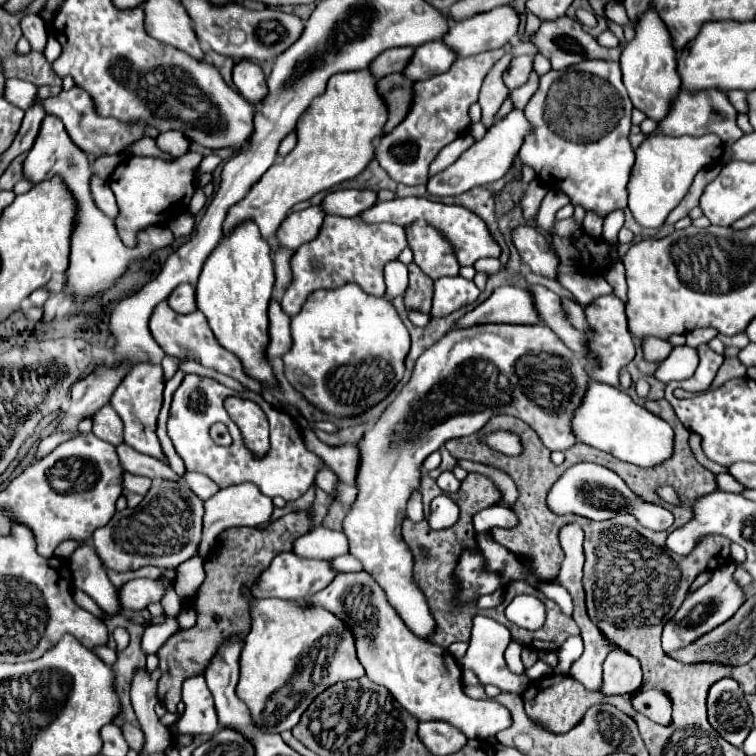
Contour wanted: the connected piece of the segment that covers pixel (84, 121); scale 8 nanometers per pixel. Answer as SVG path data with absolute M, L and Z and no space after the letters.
M72 88L68 92L60 92L58 96L46 100L46 104L42 104L42 108L46 108L46 114L52 114L52 116L56 116L56 118L60 118L64 122L70 138L74 140L74 144L78 148L82 148L86 154L94 154L94 156L120 154L134 140L140 140L144 136L150 136L150 138L158 136L158 132L154 128L146 128L144 124L128 126L128 124L120 124L114 118L100 118L94 112L94 104L92 104L90 96L84 90L80 90L80 88Z

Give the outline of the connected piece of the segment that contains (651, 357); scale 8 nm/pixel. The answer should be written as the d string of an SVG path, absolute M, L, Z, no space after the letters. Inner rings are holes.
M648 338L640 342L642 346L642 354L646 362L662 362L668 358L672 344L668 344L666 340L658 340L658 338Z

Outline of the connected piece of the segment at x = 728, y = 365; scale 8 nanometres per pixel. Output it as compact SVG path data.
M726 358L722 368L718 370L714 382L712 382L712 388L718 388L722 386L726 380L732 380L732 378L744 378L746 376L746 366L740 364L738 358Z

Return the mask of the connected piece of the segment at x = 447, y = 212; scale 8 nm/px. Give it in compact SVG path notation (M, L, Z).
M410 196L410 198L394 198L390 202L376 202L374 206L366 208L366 212L360 212L358 218L364 220L366 224L392 222L398 226L414 224L414 220L426 220L426 224L434 224L434 228L442 228L442 236L450 240L450 246L454 248L454 254L458 256L460 266L470 266L478 258L484 258L484 256L494 256L494 258L500 256L500 246L492 240L486 224L476 214L472 214L470 210L462 206L448 206L448 204L432 202L428 198Z

